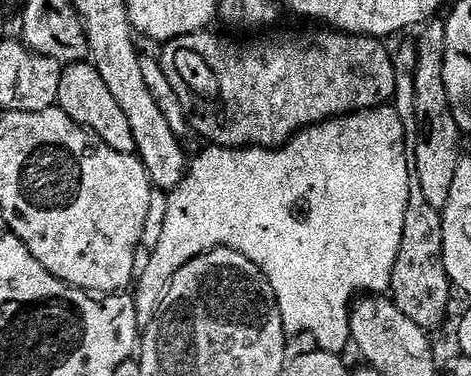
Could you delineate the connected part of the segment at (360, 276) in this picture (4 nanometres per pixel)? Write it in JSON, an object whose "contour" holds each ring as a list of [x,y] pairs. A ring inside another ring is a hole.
{"contour":[[[383,107],[380,109],[365,109],[359,113],[347,113],[345,117],[334,117],[331,121],[321,121],[318,125],[312,125],[309,129],[302,130],[301,133],[295,133],[294,140],[276,149],[260,149],[257,147],[247,147],[244,149],[227,149],[225,145],[210,145],[206,150],[199,155],[198,158],[189,162],[186,170],[186,178],[182,180],[178,186],[169,190],[166,201],[166,210],[162,213],[162,226],[158,229],[158,242],[152,245],[150,249],[150,258],[148,259],[148,267],[144,267],[142,273],[137,274],[136,289],[133,292],[134,306],[136,307],[136,319],[139,326],[145,327],[152,323],[152,319],[156,315],[158,305],[162,301],[162,297],[166,294],[166,288],[170,285],[170,280],[176,275],[176,271],[180,271],[180,267],[184,267],[192,259],[196,259],[201,253],[207,253],[213,249],[231,249],[240,255],[244,255],[248,259],[252,259],[252,263],[256,263],[256,267],[260,267],[260,271],[268,279],[268,283],[272,287],[272,291],[276,295],[276,303],[280,307],[280,319],[284,323],[287,334],[294,335],[294,333],[307,333],[308,336],[314,340],[313,344],[319,349],[328,351],[329,353],[337,353],[339,355],[345,354],[347,347],[351,344],[350,335],[350,313],[351,306],[354,305],[356,298],[359,295],[382,295],[390,288],[390,280],[392,279],[392,271],[396,267],[396,255],[400,251],[400,239],[404,235],[404,211],[408,211],[408,159],[406,158],[406,132],[404,131],[404,123],[400,119],[400,115],[392,107]]]}

